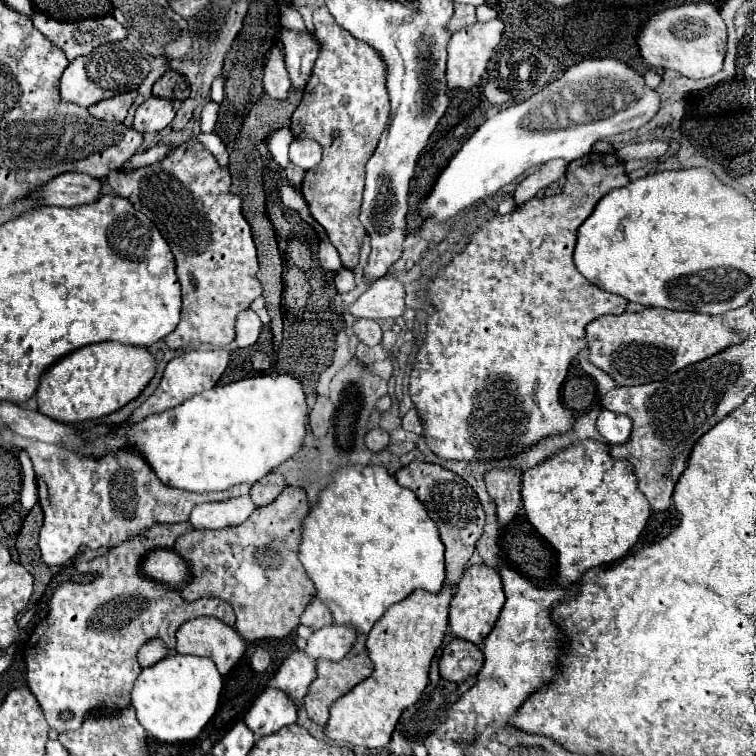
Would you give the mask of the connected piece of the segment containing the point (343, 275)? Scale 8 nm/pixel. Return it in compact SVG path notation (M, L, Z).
M346 268L338 270L336 276L334 276L334 284L336 284L336 288L338 288L340 294L350 292L350 290L354 288L354 272L350 272L350 270L346 270Z

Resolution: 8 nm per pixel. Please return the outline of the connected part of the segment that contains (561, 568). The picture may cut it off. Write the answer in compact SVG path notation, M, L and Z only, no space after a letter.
M596 440L578 442L574 444L574 448L570 448L570 452L562 452L562 456L554 456L554 460L546 460L546 464L538 464L538 468L524 472L520 494L528 522L556 550L556 584L560 588L580 580L582 574L594 566L624 558L638 542L638 536L650 518L650 504L646 496L638 492L634 472L626 468L624 460L614 460L610 454L606 454L606 444L600 444Z

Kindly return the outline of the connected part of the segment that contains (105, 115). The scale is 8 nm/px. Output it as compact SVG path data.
M136 90L134 92L124 92L120 96L114 96L114 98L106 98L94 106L88 108L88 112L94 116L94 118L100 118L100 120L108 120L108 122L124 122L132 102L136 98Z

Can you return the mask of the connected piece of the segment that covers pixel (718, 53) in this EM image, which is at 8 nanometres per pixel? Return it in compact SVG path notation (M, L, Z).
M710 2L682 4L650 16L638 36L638 50L646 64L656 70L676 70L688 78L708 78L722 70L726 54L726 24Z

